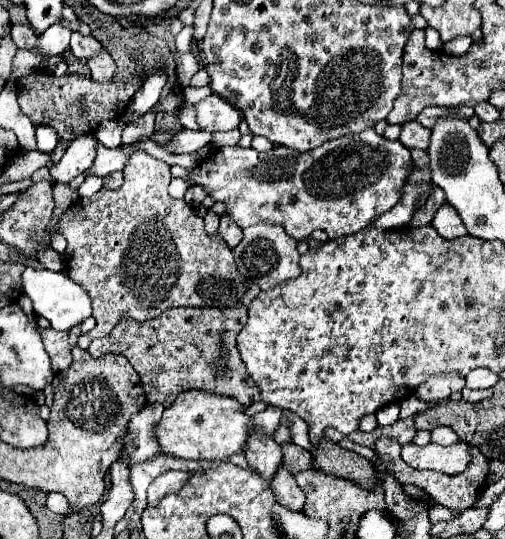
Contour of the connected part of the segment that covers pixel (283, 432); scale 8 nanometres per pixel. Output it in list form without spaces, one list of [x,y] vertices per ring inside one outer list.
[[[284,410],[284,412],[282,412],[280,426],[278,426],[276,432],[274,432],[274,440],[276,440],[278,444],[290,444],[290,442],[292,442],[292,436],[290,436],[290,420],[288,420],[288,416],[290,416],[290,412]]]

